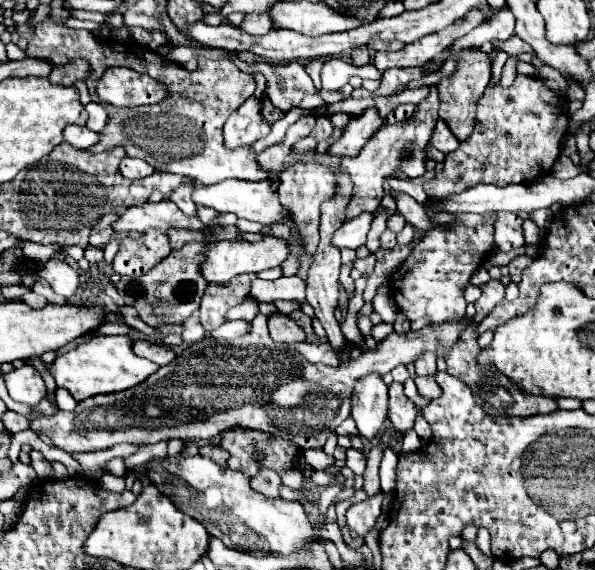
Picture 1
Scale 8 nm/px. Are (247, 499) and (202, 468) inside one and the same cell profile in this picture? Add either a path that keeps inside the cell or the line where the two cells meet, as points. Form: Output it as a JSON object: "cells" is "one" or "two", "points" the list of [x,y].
{"cells":"one","points":[[228,481]]}

